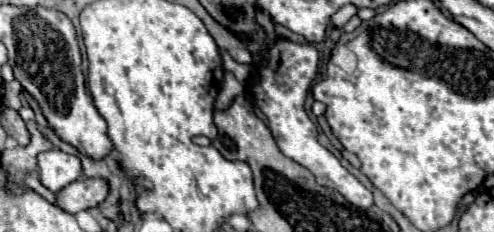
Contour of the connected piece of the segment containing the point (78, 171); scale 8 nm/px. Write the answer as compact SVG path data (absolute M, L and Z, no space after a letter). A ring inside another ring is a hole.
M50 149L38 155L38 167L40 167L40 181L50 191L58 193L72 181L82 177L82 163L76 155L68 155L58 149Z

